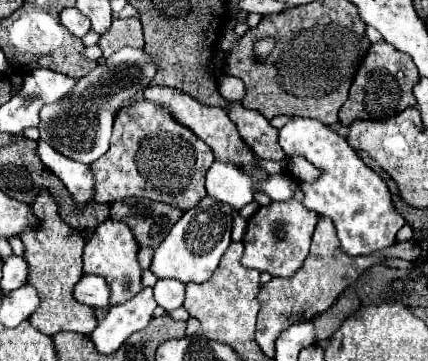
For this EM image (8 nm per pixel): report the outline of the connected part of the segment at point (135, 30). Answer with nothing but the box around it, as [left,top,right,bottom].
[100,17,144,59]

